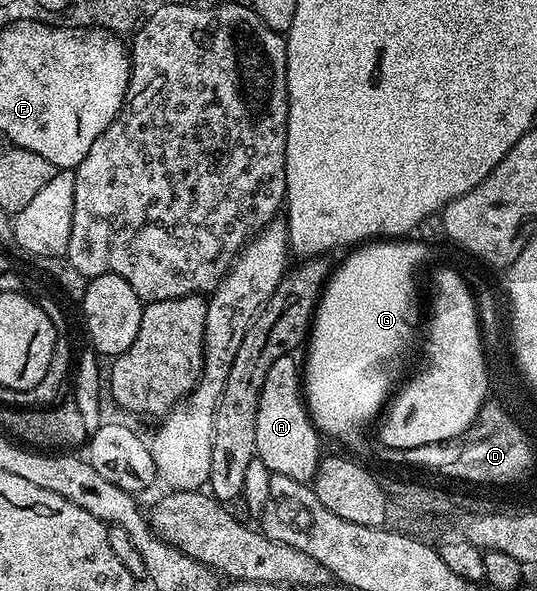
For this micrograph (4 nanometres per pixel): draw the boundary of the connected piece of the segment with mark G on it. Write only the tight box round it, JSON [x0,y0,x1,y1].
[303,237,430,439]

